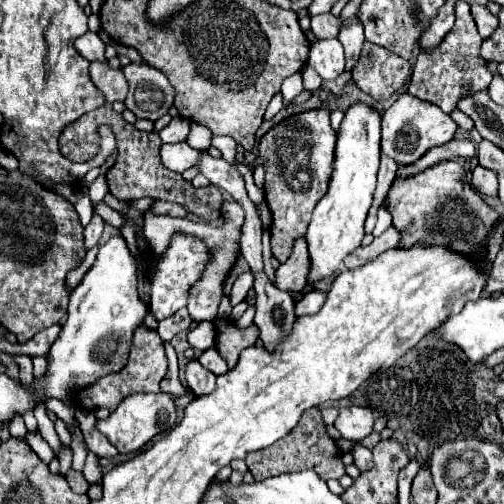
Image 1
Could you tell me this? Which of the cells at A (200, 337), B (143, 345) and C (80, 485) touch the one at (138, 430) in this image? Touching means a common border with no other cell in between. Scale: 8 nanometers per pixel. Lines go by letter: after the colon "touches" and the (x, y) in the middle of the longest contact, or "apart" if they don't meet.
A: apart
B: touches (135, 393)
C: apart

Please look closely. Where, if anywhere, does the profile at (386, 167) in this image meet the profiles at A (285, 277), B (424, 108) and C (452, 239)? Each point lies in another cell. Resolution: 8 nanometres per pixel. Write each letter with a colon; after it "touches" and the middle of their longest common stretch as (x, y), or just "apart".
A: apart
B: touches (390, 158)
C: touches (388, 190)

